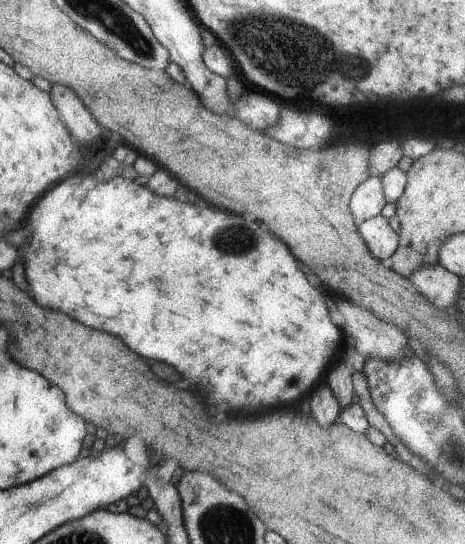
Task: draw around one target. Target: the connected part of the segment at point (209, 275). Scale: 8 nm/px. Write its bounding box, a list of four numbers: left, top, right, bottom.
[22,175,345,413]

